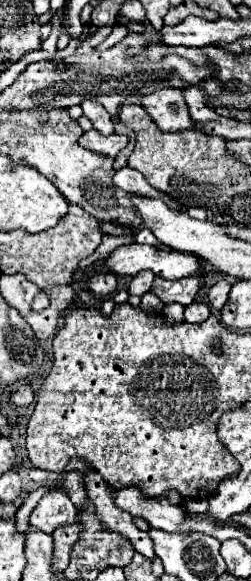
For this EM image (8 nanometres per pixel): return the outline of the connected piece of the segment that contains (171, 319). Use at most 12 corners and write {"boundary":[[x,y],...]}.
{"boundary":[[166,305],[162,313],[168,323],[184,321],[184,307]]}

